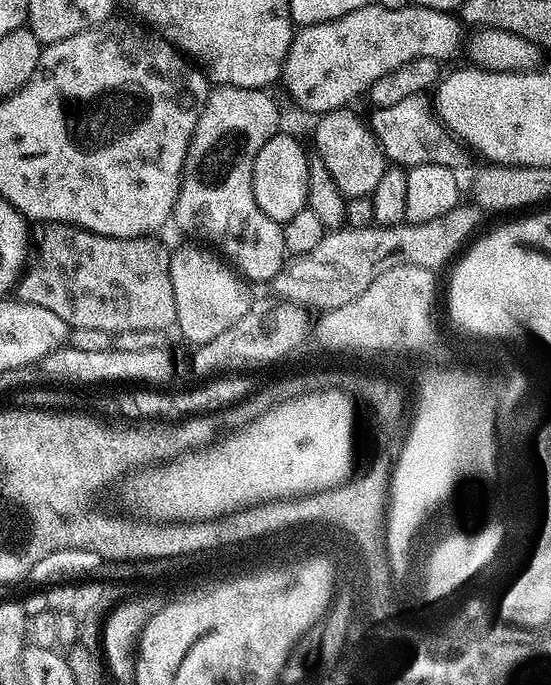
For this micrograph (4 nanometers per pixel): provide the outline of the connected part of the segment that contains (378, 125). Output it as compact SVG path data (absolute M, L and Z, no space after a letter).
M427 95L406 98L394 106L375 109L370 116L370 127L385 157L393 165L405 170L414 166L446 166L461 170L468 164L470 152L461 141L449 132L434 111L434 104Z

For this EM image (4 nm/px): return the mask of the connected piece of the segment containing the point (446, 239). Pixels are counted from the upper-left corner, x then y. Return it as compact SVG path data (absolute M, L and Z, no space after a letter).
M461 202L454 210L442 214L442 218L430 218L430 222L421 224L405 222L366 228L341 226L325 234L314 250L293 256L285 263L274 281L275 295L312 310L327 310L346 306L346 302L358 298L358 294L362 294L378 274L394 266L409 264L440 270L448 259L451 261L473 239L472 231L479 226L480 216L481 209L470 202Z

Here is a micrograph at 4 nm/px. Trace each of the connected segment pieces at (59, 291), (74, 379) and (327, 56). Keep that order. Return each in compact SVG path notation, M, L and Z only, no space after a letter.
M48 222L43 225L44 228L40 232L40 241L34 244L34 259L27 265L26 271L21 275L15 289L15 295L22 302L33 304L34 306L46 306L46 310L51 310L54 314L58 314L58 318L62 318L62 322L66 322L69 329L85 328L86 330L102 330L109 334L117 332L125 332L126 330L154 330L160 332L164 324L173 319L172 290L170 282L170 274L168 273L169 249L164 249L162 245L156 241L155 235L134 236L128 238L116 238L114 236L103 236L102 234L94 234L85 228L76 228L73 224L58 224Z
M61 346L46 353L42 361L44 372L49 381L62 382L65 385L100 384L103 380L145 380L148 386L164 386L172 376L172 356L164 346L149 346L138 350L118 350L115 346L106 350L74 350Z
M369 2L342 18L303 25L293 35L284 59L282 85L289 98L308 112L323 114L346 108L351 100L361 99L382 74L406 66L413 58L447 62L459 46L461 49L460 28L461 21L447 12L415 6L386 10L379 2Z

